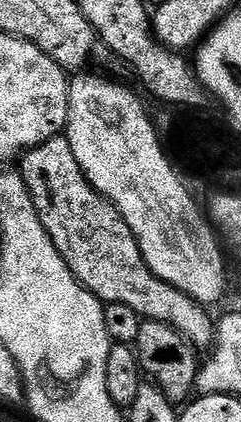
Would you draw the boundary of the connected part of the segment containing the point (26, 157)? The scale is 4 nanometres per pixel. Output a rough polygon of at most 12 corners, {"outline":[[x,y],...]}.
{"outline":[[69,140],[24,152],[43,229],[102,304],[208,348],[202,304],[157,279]]}

